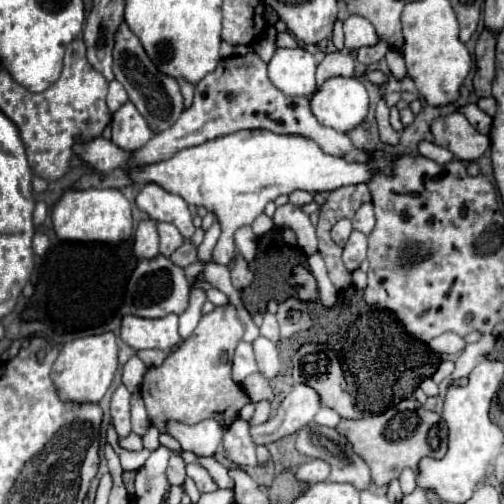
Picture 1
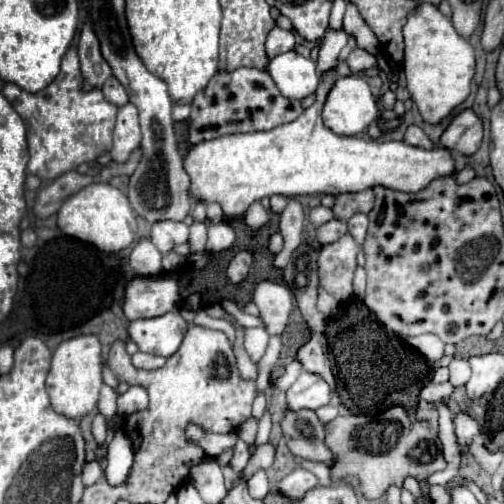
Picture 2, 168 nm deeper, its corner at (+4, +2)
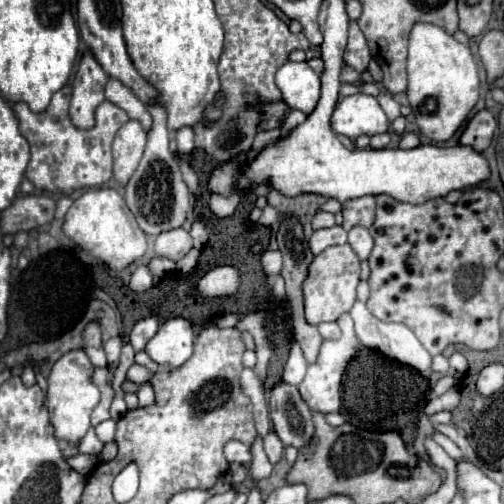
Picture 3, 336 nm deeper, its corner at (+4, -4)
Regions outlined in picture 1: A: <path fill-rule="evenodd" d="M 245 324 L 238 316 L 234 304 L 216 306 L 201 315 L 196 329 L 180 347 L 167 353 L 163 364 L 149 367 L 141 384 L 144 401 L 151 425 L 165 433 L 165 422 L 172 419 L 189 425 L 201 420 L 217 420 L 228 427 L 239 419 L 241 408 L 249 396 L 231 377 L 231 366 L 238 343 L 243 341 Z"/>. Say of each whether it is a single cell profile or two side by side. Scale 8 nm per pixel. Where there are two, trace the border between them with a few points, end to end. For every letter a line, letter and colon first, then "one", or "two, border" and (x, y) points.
A: one

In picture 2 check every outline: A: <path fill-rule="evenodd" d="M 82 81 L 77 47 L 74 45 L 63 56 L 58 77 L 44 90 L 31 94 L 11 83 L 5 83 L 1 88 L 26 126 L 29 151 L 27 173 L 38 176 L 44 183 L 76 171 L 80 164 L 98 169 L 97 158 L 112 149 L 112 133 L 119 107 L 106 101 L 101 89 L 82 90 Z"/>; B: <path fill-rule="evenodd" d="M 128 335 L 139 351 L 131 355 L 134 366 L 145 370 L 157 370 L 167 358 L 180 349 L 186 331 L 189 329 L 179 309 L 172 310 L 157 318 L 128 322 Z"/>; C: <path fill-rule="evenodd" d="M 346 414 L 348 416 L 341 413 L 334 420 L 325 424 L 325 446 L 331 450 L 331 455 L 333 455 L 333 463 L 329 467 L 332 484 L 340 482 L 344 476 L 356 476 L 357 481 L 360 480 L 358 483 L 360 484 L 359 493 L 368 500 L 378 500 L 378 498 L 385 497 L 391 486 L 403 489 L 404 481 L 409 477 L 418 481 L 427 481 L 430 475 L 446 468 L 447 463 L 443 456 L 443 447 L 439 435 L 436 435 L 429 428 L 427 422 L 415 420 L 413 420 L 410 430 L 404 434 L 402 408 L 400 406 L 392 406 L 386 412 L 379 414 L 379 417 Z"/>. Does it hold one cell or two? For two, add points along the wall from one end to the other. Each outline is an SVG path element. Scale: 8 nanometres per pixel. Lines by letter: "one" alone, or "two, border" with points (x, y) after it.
A: one
B: two, border (139, 351), (146, 351), (166, 358)
C: one

